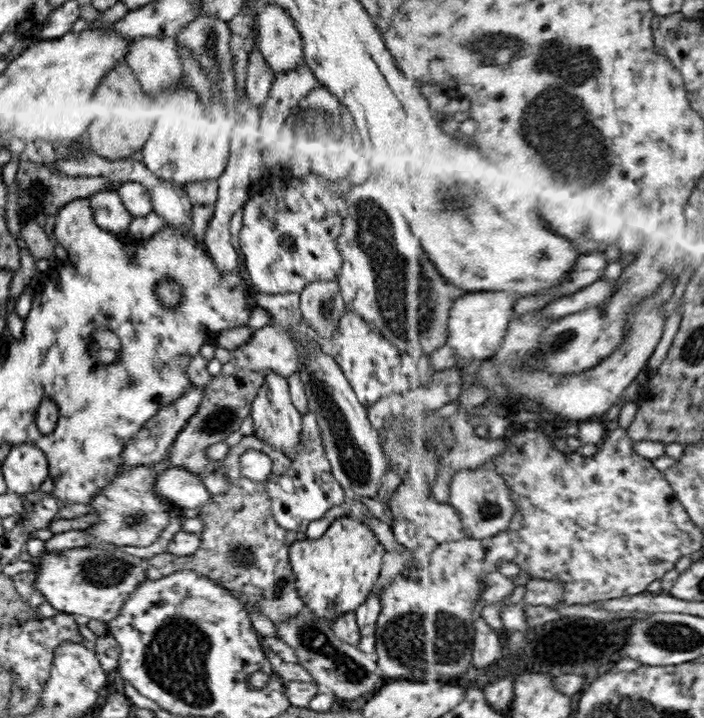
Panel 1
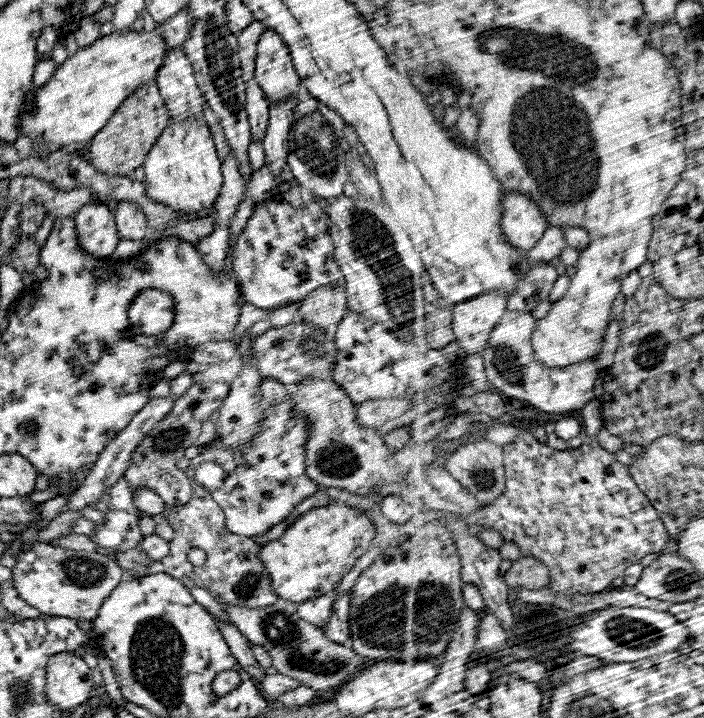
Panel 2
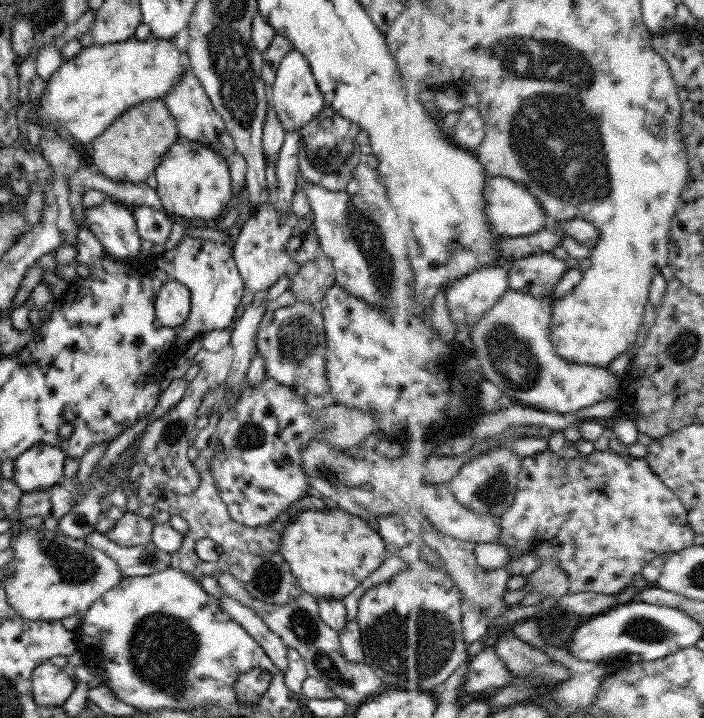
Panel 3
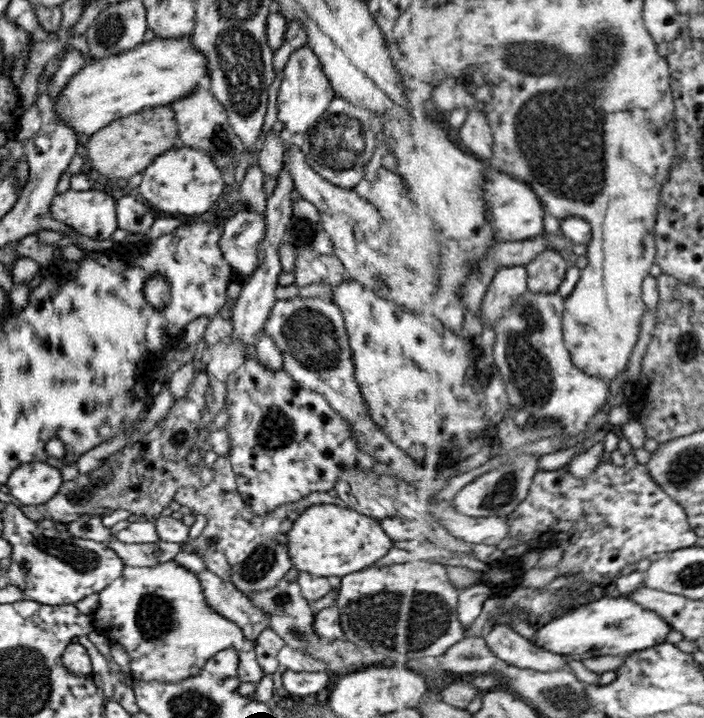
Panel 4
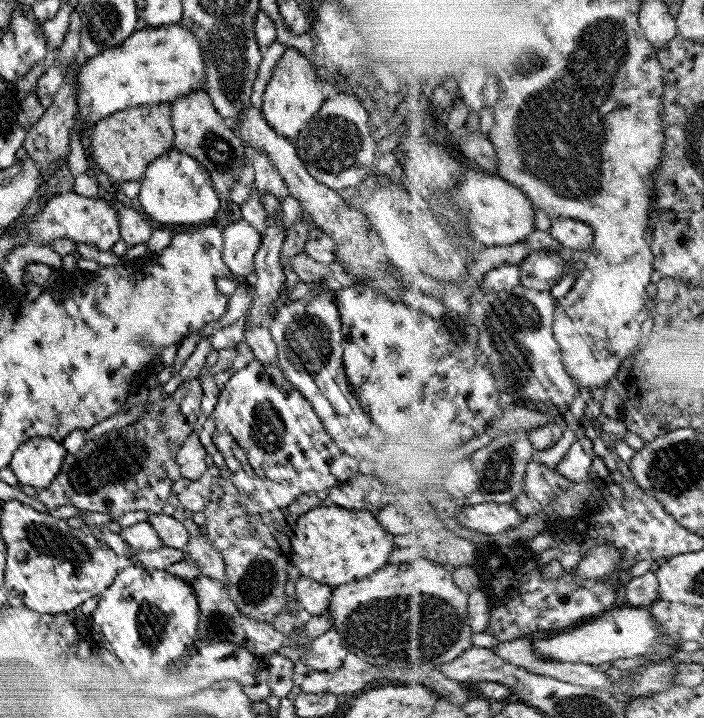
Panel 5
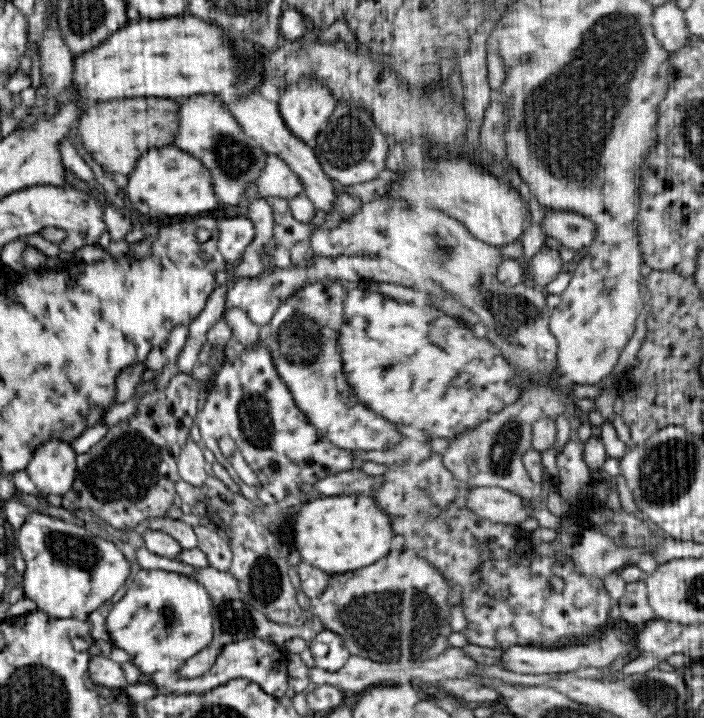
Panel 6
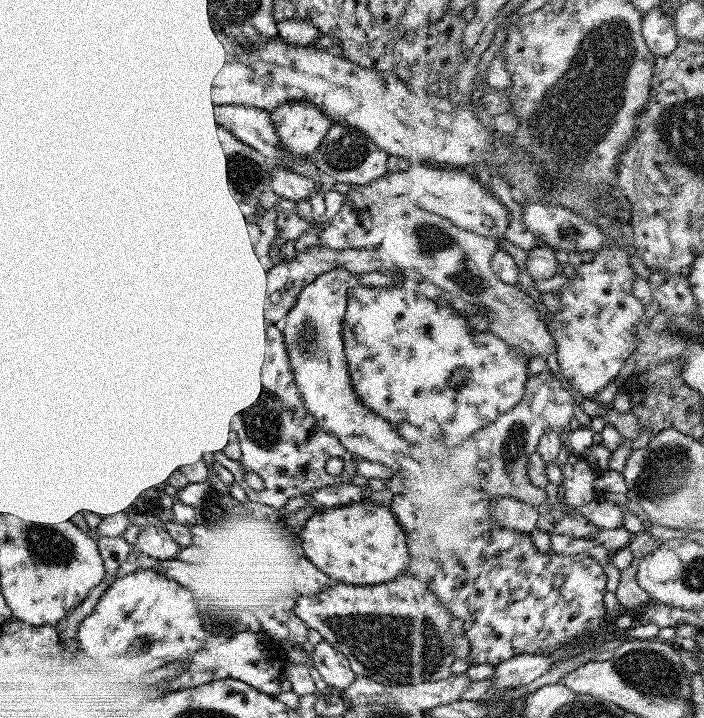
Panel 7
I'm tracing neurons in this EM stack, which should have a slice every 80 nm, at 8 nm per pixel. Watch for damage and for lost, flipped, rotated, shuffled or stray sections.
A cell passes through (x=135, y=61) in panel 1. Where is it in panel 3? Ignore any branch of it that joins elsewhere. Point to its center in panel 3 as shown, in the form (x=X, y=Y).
(x=196, y=120)

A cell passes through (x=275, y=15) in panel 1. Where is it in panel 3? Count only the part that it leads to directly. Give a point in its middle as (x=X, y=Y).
(x=295, y=97)

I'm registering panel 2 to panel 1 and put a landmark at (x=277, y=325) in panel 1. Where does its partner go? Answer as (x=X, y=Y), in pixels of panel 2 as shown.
(x=264, y=337)

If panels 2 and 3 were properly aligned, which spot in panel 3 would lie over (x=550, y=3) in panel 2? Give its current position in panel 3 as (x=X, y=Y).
(x=550, y=9)

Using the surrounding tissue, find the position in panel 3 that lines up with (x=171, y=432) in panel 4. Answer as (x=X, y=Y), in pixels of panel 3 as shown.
(x=165, y=427)

